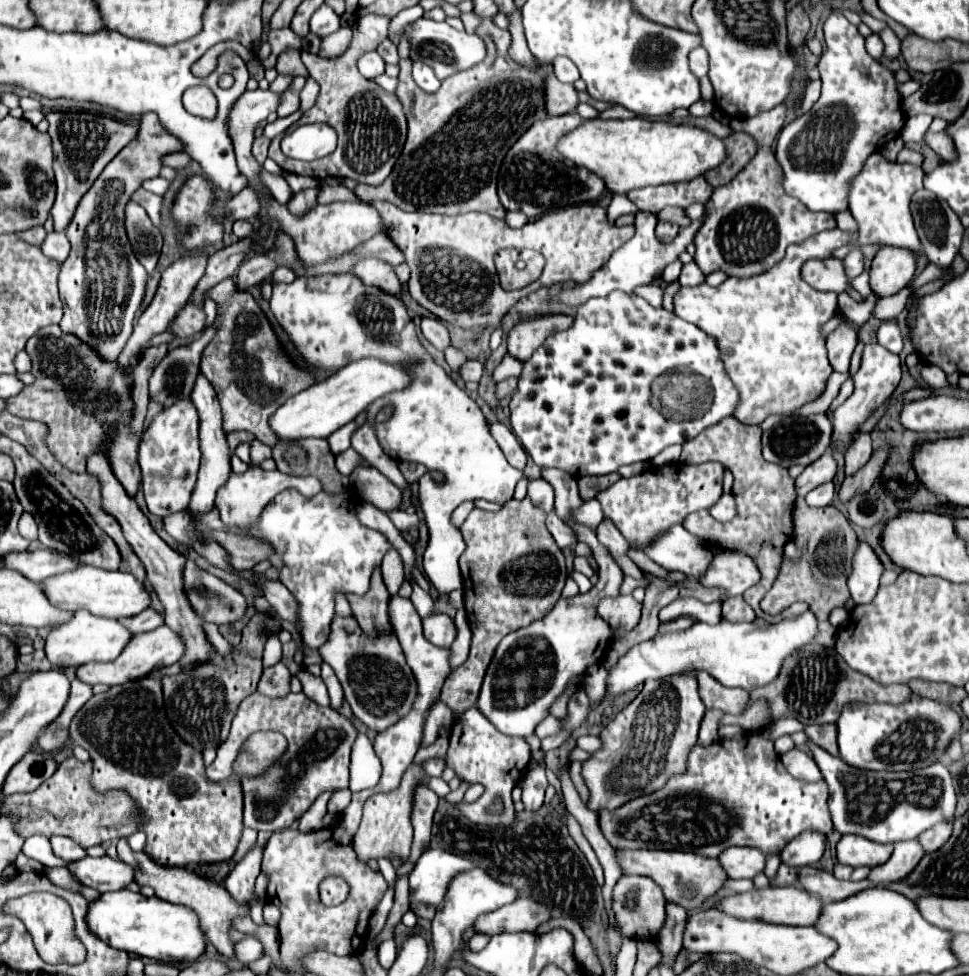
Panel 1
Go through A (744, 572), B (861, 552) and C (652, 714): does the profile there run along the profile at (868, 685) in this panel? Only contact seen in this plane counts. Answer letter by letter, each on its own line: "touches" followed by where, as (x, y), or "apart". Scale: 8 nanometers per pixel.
A: apart
B: apart
C: apart

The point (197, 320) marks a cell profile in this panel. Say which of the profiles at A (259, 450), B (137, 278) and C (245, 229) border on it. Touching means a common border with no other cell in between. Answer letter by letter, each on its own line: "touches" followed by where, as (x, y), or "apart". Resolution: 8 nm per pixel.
A: apart
B: apart
C: apart

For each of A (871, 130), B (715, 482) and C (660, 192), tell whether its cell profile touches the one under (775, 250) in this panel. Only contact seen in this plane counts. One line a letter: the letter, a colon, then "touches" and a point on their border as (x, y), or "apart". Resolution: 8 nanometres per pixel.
A: touches (782, 187)
B: apart
C: touches (710, 197)

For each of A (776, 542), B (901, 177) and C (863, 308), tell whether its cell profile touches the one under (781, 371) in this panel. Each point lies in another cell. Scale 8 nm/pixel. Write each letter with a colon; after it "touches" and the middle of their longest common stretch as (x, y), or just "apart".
A: touches (743, 423)
B: touches (857, 224)
C: touches (837, 301)

